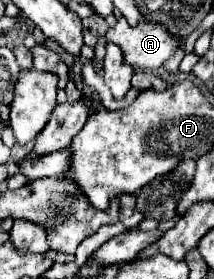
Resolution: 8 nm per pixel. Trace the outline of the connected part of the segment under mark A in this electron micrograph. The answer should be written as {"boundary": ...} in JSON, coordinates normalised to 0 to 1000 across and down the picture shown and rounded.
{"boundary":[[[551,65],[542,93],[495,115],[495,143],[551,158],[579,215],[654,251],[748,244],[832,179],[832,122],[794,122],[776,93],[720,79],[607,93],[589,65]]]}

